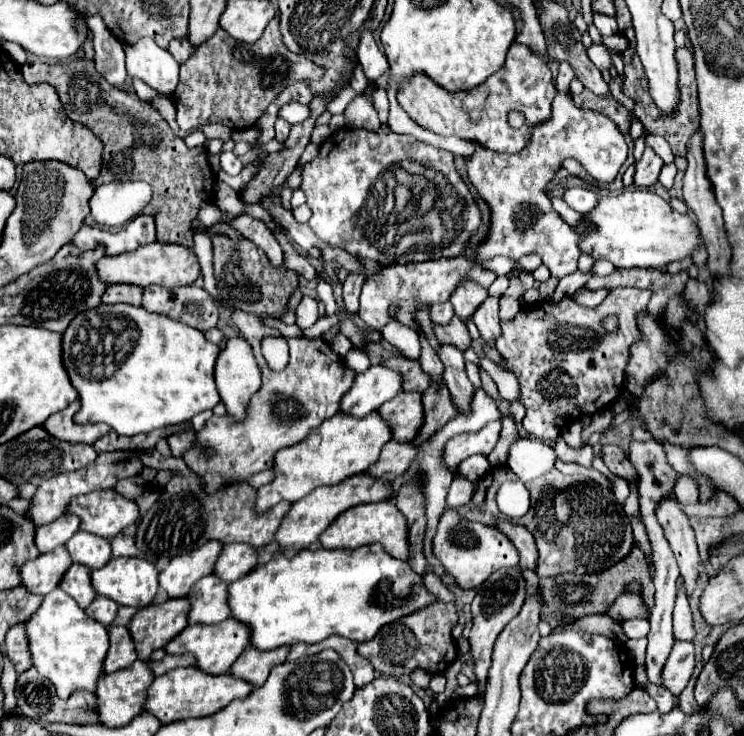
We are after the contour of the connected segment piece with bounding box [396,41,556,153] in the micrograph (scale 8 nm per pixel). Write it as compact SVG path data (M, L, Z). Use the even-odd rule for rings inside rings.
M514 41L506 53L502 69L476 89L450 93L440 85L434 85L434 81L424 73L414 73L410 79L400 81L396 99L412 121L438 135L458 135L496 153L518 153L526 145L530 129L550 117L550 103L554 95L556 89L552 85L552 73L546 65L546 59L534 55L526 45ZM512 109L526 115L524 127L512 129L508 125L508 113Z

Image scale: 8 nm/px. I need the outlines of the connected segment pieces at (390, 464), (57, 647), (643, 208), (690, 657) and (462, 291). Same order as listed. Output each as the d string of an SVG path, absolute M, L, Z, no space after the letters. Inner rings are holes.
M390 441L382 447L380 459L374 465L370 465L368 473L380 479L394 481L398 475L406 473L406 469L416 459L416 455L418 455L418 447L414 441L404 441L404 443Z
M54 589L54 593L48 593L40 609L30 617L26 633L30 639L34 667L40 675L56 685L58 697L66 699L70 697L70 693L80 689L96 693L98 679L104 673L104 657L110 643L108 631L102 623L86 617L86 611L78 607L78 603L70 595L62 593L62 589Z
M646 189L624 191L620 195L604 195L600 203L596 205L596 209L586 215L586 221L592 221L598 229L596 233L582 239L580 251L590 253L594 259L608 259L616 267L658 267L662 269L672 261L690 257L698 247L704 245L700 237L700 229L688 213L674 211L668 201L664 201L660 195L646 191Z
M676 641L674 649L664 665L664 687L670 689L674 695L680 695L682 689L688 685L692 673L694 673L694 657L696 647L690 641Z
M462 281L462 285L458 285L458 289L450 295L450 303L460 319L468 319L486 297L488 289L484 285L478 285L476 281Z

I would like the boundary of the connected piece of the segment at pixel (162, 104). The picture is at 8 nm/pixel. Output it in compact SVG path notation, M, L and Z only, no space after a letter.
M160 97L156 101L152 101L152 105L158 109L158 113L168 121L168 125L174 129L174 133L178 135L184 135L180 129L178 129L178 123L176 123L176 109L172 107L172 101L170 97Z

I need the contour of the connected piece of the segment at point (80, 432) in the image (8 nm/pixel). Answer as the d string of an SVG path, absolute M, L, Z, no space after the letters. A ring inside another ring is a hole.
M74 401L66 409L54 413L52 417L48 417L46 423L44 423L46 431L50 431L50 435L54 435L54 437L58 437L62 441L88 443L88 445L92 445L98 437L102 437L102 435L112 431L110 425L106 425L106 423L78 425L74 421L74 413L78 413L78 409L80 409L80 405L78 405L78 401Z

